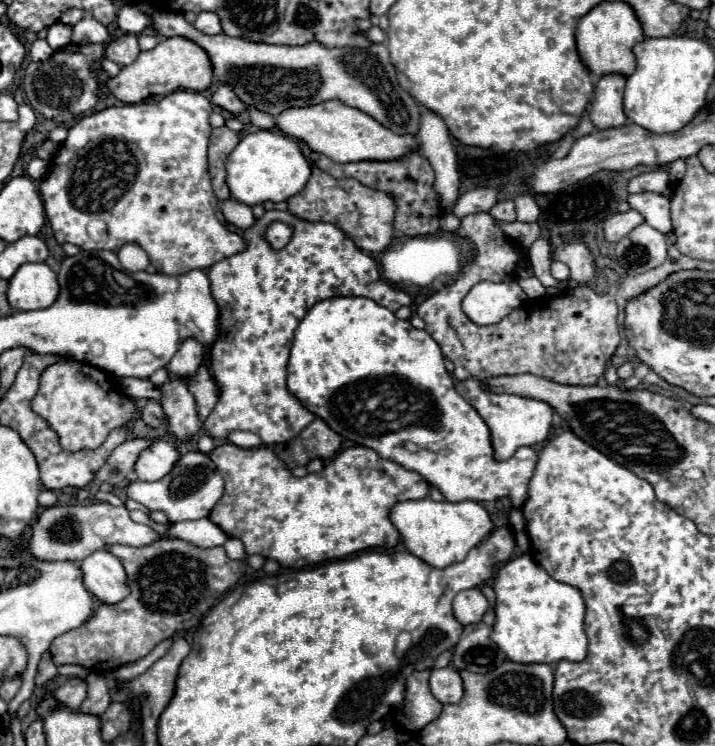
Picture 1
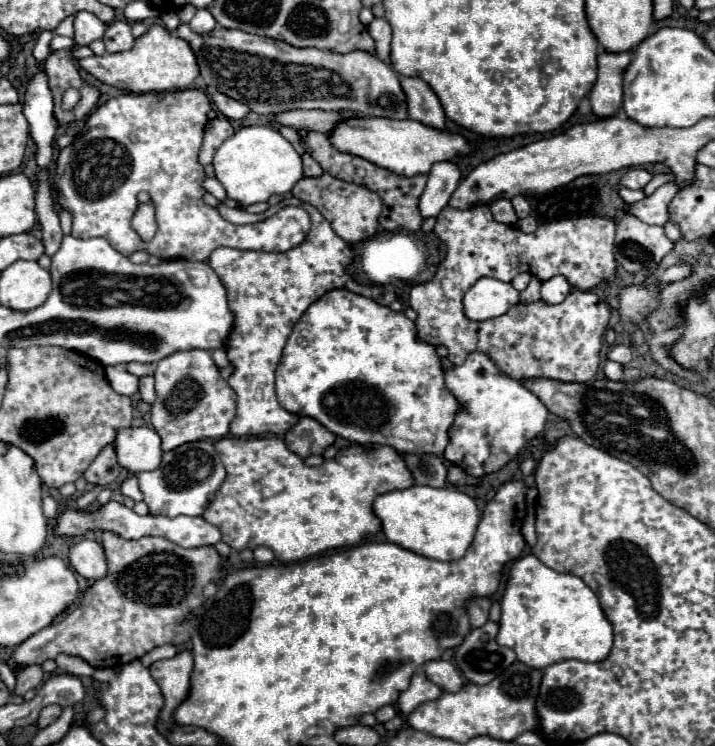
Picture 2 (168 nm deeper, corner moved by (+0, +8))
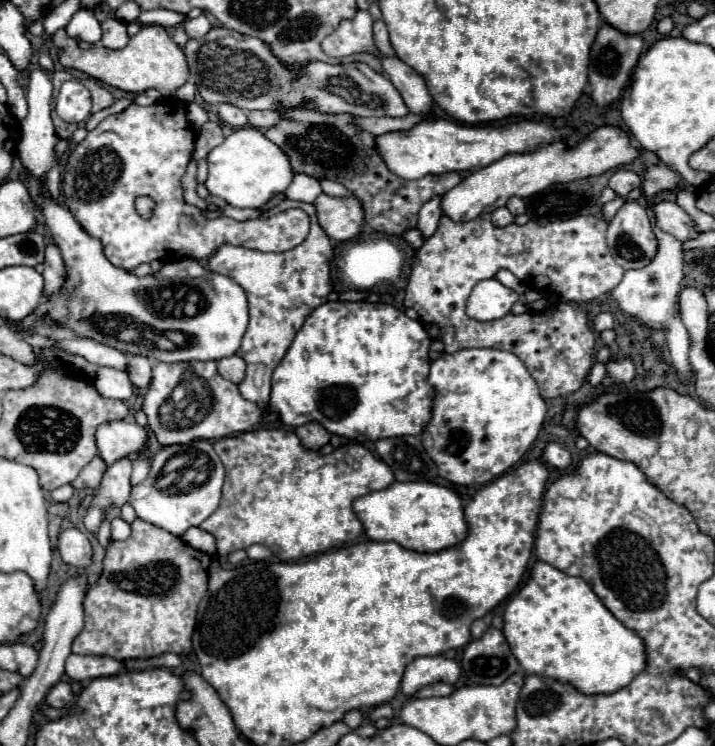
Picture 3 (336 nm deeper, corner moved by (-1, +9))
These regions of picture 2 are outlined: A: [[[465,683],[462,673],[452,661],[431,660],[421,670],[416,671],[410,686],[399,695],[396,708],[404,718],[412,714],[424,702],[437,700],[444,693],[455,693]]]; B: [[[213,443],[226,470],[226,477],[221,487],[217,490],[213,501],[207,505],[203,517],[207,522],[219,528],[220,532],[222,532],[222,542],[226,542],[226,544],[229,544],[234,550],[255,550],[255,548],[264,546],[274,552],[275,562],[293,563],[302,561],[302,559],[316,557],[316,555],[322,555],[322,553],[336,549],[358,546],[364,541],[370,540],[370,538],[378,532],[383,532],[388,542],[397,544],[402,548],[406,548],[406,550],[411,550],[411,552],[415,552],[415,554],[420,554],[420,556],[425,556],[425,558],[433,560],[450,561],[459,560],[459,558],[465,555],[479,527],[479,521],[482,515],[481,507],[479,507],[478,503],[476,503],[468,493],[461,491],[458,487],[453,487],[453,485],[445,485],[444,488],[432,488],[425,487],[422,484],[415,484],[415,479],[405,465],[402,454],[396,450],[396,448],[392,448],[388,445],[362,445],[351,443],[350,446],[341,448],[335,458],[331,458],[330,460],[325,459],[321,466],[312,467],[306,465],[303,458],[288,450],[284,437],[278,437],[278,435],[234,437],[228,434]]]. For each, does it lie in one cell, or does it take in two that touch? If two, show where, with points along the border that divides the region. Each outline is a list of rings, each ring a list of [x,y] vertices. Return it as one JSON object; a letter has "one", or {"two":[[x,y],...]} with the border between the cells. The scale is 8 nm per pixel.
{"A":{"two":[[422,669],[426,677],[442,691]]},"B":{"two":[[414,484],[404,489],[381,493],[372,502],[372,510],[380,519],[381,531]]}}

